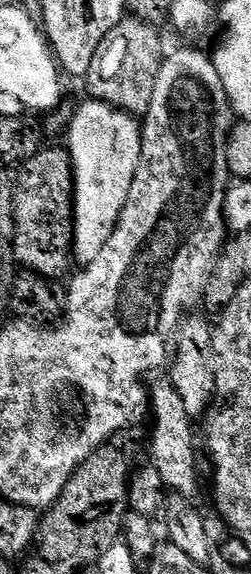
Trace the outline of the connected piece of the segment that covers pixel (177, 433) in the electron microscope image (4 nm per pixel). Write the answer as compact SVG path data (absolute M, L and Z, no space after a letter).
M162 377L162 380L159 381L158 384L155 385L154 388L151 389L149 388L148 391L148 407L150 407L152 410L154 410L154 432L151 433L150 435L150 455L152 458L152 465L155 467L156 470L159 471L160 477L162 478L163 482L165 483L165 486L167 488L172 489L175 491L176 494L175 496L178 497L190 497L186 495L194 495L198 491L198 459L196 456L194 456L194 427L192 424L192 416L186 411L186 403L185 401L180 397L180 393L176 393L176 389L172 386L170 383L169 378Z

